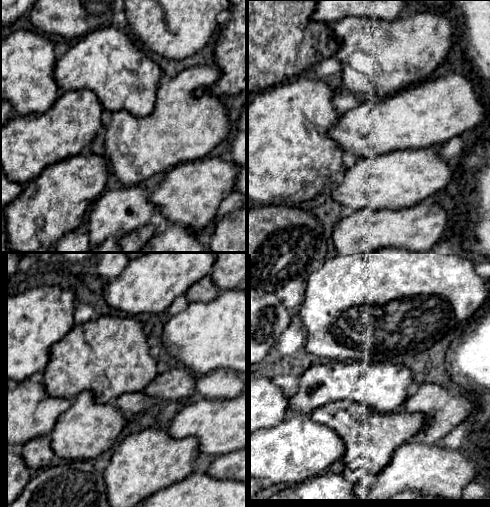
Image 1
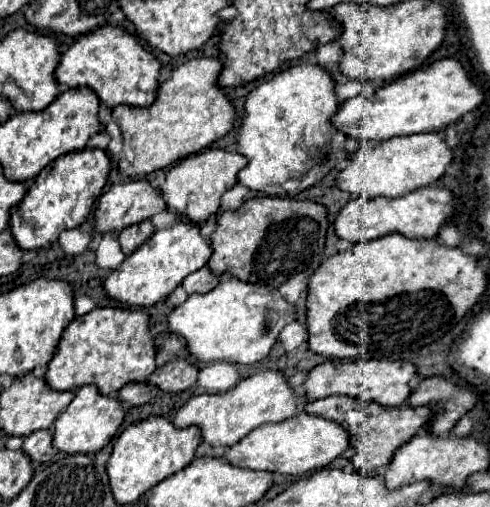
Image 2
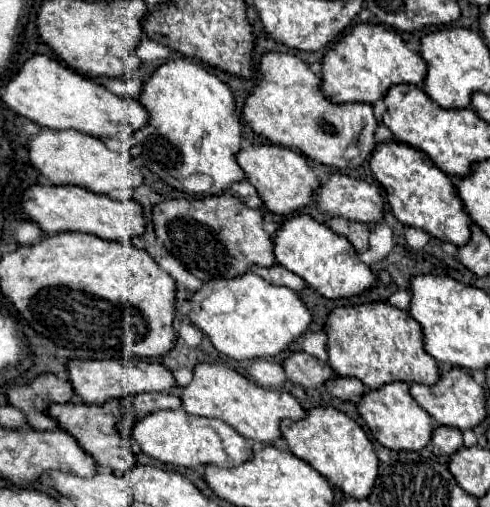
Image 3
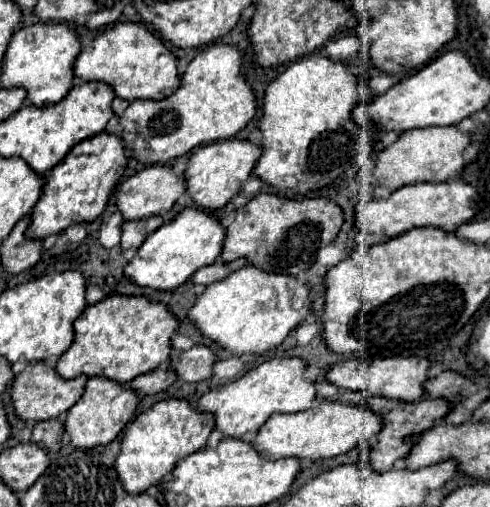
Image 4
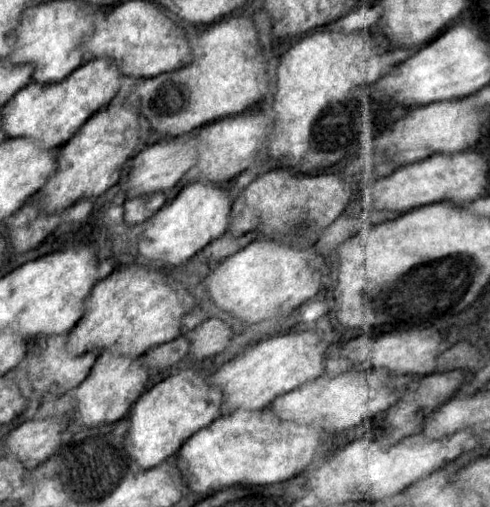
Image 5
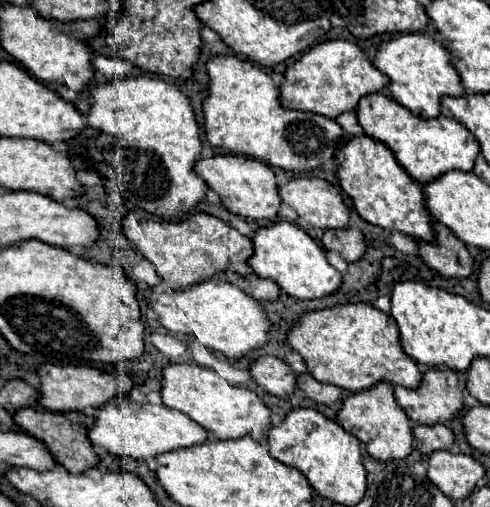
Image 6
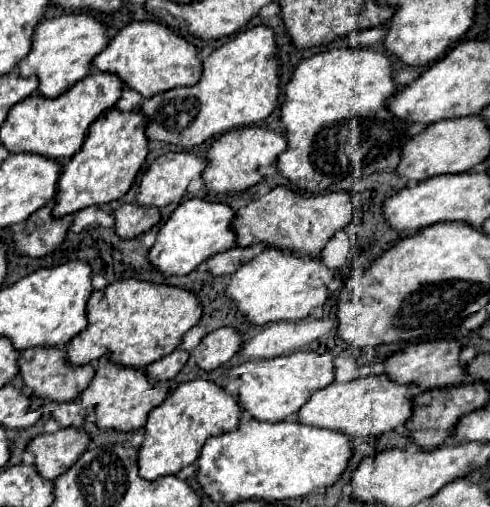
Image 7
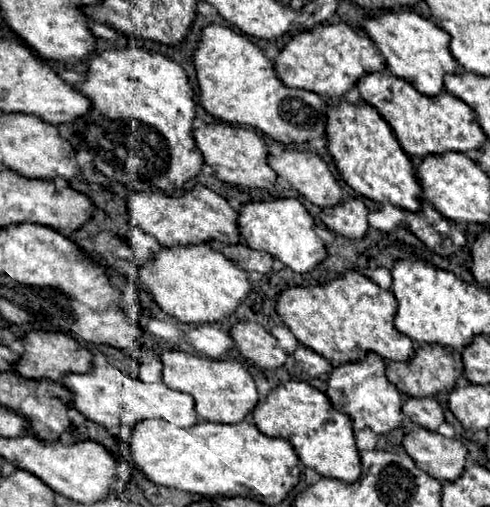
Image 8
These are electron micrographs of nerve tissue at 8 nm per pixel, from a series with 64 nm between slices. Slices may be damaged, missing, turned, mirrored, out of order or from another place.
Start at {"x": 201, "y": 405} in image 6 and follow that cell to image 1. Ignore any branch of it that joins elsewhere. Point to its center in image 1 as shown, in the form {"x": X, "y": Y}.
{"x": 223, "y": 427}

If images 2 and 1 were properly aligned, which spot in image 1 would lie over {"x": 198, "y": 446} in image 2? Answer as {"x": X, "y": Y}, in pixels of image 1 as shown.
{"x": 202, "y": 452}

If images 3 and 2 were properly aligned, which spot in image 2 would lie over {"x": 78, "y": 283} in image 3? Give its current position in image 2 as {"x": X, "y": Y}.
{"x": 411, "y": 283}

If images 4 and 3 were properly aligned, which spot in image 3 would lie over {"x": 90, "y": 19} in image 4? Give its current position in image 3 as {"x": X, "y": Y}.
{"x": 399, "y": 19}

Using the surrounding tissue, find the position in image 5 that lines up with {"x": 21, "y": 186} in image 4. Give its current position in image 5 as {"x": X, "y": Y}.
{"x": 24, "y": 167}

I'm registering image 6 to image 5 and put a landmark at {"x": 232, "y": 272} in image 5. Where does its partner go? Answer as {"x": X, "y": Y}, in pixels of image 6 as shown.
{"x": 258, "y": 316}

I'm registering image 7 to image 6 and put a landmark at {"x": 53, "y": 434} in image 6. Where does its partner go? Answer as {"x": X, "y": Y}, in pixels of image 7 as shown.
{"x": 439, "y": 415}

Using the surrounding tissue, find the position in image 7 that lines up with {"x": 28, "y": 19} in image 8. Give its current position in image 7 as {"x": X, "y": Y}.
{"x": 458, "y": 16}

